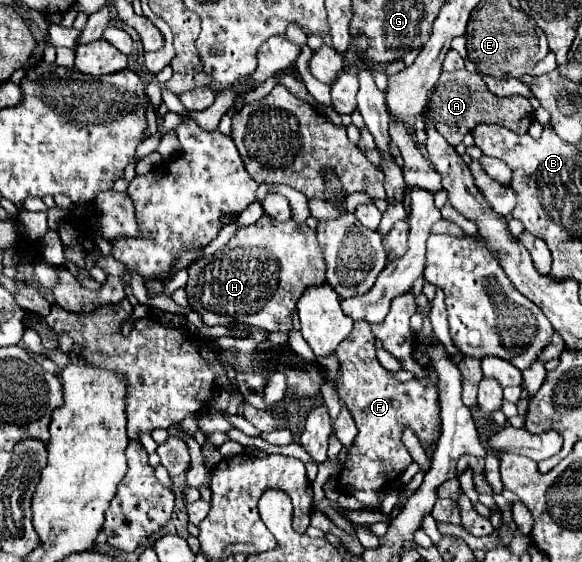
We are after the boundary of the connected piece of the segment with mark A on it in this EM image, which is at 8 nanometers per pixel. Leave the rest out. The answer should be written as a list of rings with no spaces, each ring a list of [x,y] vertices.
[[[459,69],[451,73],[441,73],[437,85],[429,93],[429,101],[425,105],[425,117],[429,117],[435,125],[435,129],[447,139],[449,145],[459,145],[463,141],[463,135],[473,129],[477,123],[495,123],[511,129],[517,135],[525,135],[529,125],[535,121],[535,111],[529,103],[529,99],[521,95],[511,97],[497,97],[493,95],[481,75],[475,69]]]

